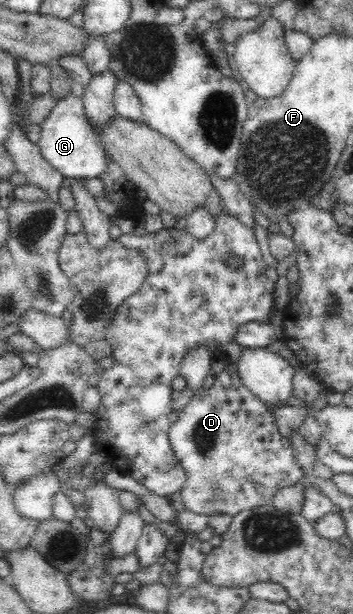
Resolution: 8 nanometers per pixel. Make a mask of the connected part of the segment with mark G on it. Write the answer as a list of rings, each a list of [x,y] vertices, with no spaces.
[[[79,53],[58,57],[56,61],[71,74],[71,91],[58,99],[55,107],[41,125],[42,132],[38,143],[40,154],[65,178],[83,178],[84,180],[101,178],[101,175],[108,171],[108,157],[106,151],[98,144],[83,103],[85,88],[93,73]]]

